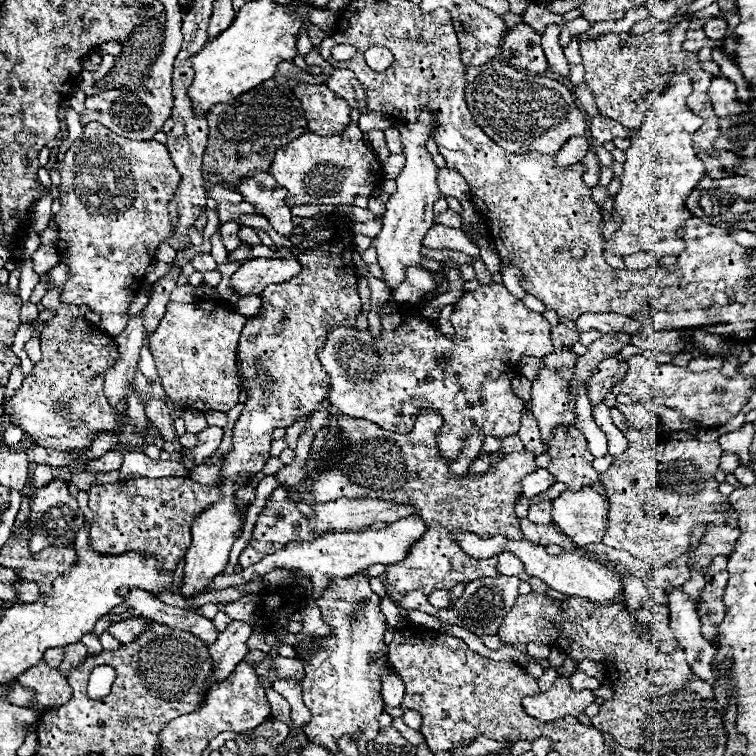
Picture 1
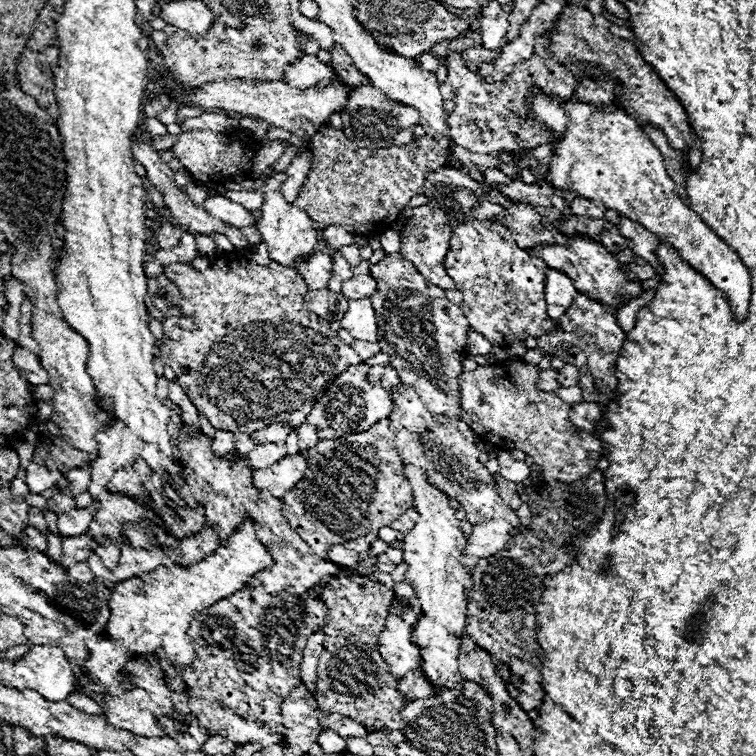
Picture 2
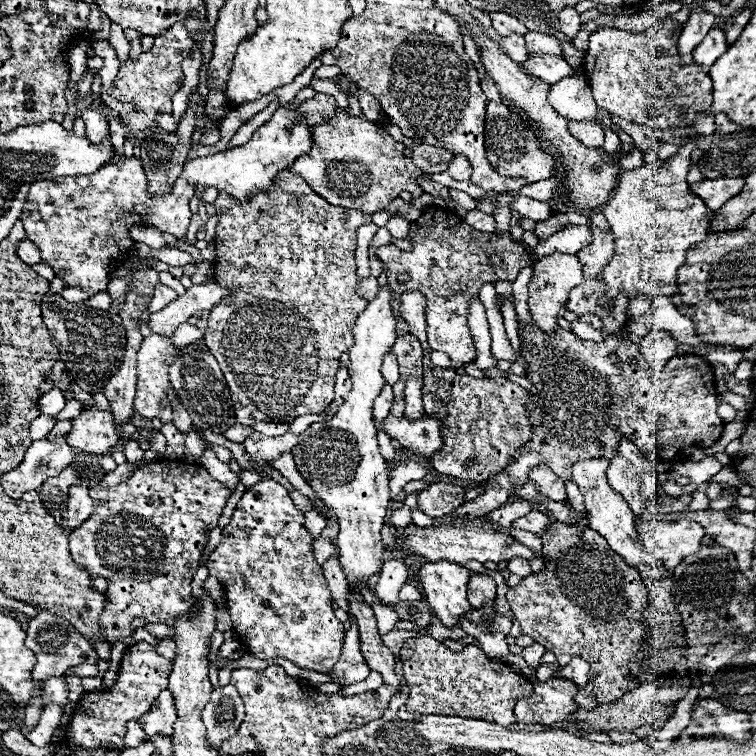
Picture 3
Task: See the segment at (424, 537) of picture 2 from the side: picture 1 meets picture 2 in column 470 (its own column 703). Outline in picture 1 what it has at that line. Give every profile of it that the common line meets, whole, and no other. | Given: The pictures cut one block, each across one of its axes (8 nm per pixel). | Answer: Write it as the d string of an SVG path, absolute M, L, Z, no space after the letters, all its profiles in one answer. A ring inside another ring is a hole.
M692 570L690 580L684 584L684 592L686 592L692 600L696 600L696 598L698 598L698 594L702 592L702 586L704 586L704 584L706 584L706 582L704 582L702 574L700 574L700 572L696 572L696 570Z

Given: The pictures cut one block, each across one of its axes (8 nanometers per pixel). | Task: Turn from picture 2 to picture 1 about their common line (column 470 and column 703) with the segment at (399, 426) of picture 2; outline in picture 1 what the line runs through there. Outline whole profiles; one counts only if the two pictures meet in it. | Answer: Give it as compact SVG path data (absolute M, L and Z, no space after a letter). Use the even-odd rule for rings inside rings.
M622 416L622 432L626 434L630 448L620 454L613 456L613 462L606 472L600 474L600 482L604 486L606 498L610 502L610 528L622 528L622 530L608 530L604 534L604 544L616 550L626 550L634 558L654 566L654 568L664 568L678 556L688 552L690 546L690 536L692 528L698 524L718 524L724 526L728 524L728 518L732 516L734 508L728 506L728 496L718 492L718 482L714 480L714 472L720 464L722 448L718 442L700 442L698 438L690 438L688 432L660 432L658 426L646 428L644 432L640 430L626 430L626 420ZM718 506L724 506L720 512Z

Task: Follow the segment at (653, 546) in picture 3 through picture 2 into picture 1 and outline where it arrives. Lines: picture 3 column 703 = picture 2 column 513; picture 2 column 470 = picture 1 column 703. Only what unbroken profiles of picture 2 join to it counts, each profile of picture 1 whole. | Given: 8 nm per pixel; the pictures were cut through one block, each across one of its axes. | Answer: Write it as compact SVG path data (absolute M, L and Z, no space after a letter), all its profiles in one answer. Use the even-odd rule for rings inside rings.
M708 524L698 546L690 552L688 566L694 570L700 570L702 566L708 566L714 556L730 556L734 550L734 542L738 538L740 538L738 528Z

